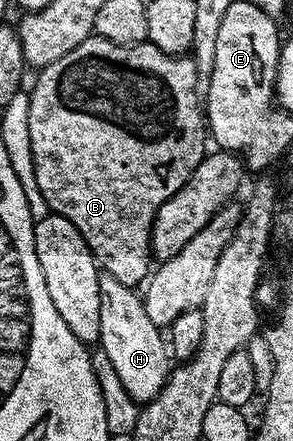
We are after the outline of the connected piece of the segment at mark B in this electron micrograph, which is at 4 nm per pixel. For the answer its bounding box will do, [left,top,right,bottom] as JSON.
[28,35,208,287]

